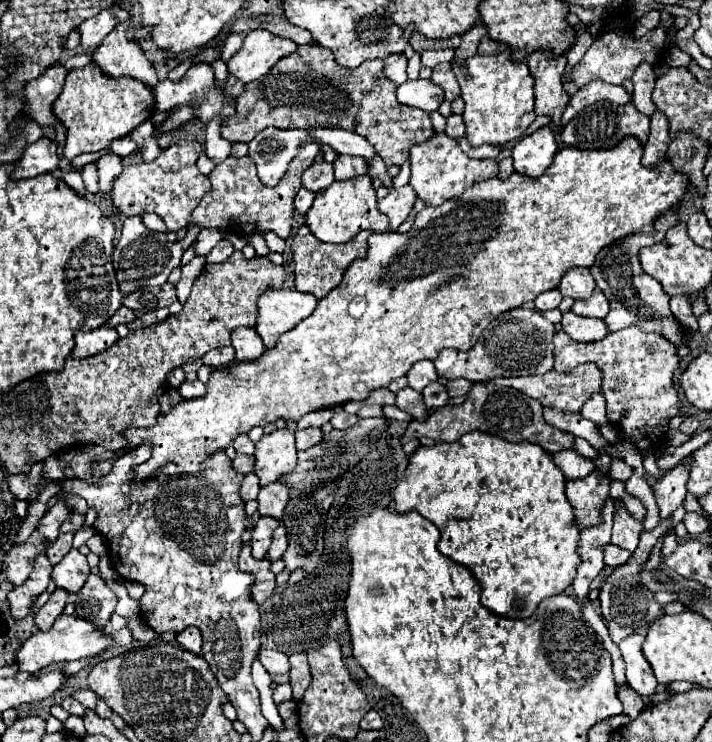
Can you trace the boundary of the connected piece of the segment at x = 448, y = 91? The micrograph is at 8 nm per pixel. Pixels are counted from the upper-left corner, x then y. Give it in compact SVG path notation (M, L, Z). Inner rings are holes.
M443 62L443 64L435 66L431 80L433 80L435 84L439 84L439 86L445 90L445 100L447 100L447 102L453 102L453 100L461 94L459 86L457 86L457 80L453 78L451 64L449 64L449 62Z

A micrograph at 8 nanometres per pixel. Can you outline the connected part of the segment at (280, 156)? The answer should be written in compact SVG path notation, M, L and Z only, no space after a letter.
M267 128L263 132L259 132L255 136L255 166L257 166L257 174L259 180L265 186L277 186L277 182L285 176L285 170L289 168L289 162L297 156L299 146L303 146L305 142L317 142L321 144L317 138L313 138L307 130L279 130L279 128Z

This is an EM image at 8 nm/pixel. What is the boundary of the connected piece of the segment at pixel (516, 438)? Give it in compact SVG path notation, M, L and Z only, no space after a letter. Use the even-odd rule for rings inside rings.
M473 384L471 390L469 390L469 396L467 396L467 402L461 404L461 406L445 406L441 410L435 410L427 422L409 422L409 426L405 428L403 436L401 436L401 444L413 440L413 438L421 438L421 436L427 436L435 442L455 442L459 440L463 434L467 432L473 432L473 430L481 430L485 434L491 434L491 436L499 436L503 440L509 440L509 442L531 442L531 444L539 444L543 446L543 450L547 452L561 452L561 450L573 450L573 444L575 444L575 436L573 434L565 434L563 430L557 430L555 426L549 426L545 420L543 420L543 414L541 414L543 406L517 392L517 390L497 390L497 386L493 384Z

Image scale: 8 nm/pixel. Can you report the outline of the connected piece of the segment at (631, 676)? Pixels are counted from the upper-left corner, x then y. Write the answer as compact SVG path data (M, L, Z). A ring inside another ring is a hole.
M633 634L627 636L619 648L623 652L625 664L627 664L627 684L645 700L649 702L651 696L657 692L657 680L655 674L649 666L649 662L645 660L643 652L641 652L641 644L643 644L643 636L641 634Z

